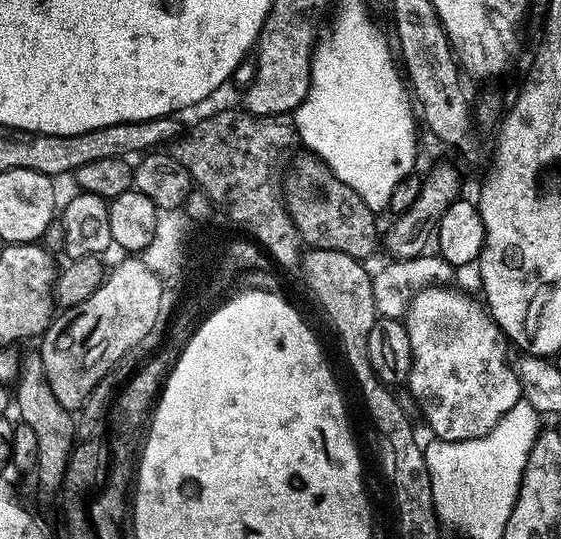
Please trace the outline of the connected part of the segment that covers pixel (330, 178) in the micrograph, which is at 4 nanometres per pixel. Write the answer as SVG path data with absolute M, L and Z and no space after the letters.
M303 152L284 174L282 200L301 239L318 250L346 252L346 256L368 260L376 246L377 215L324 161L311 152Z

